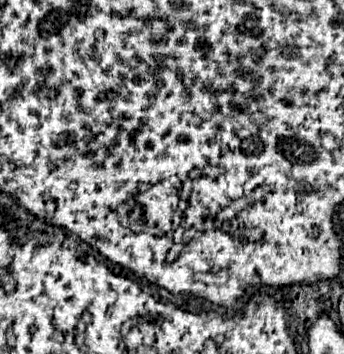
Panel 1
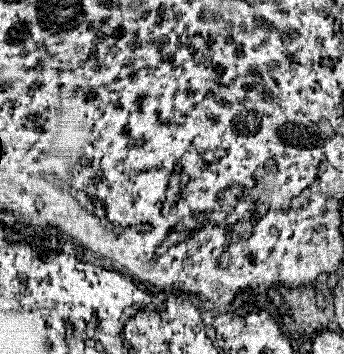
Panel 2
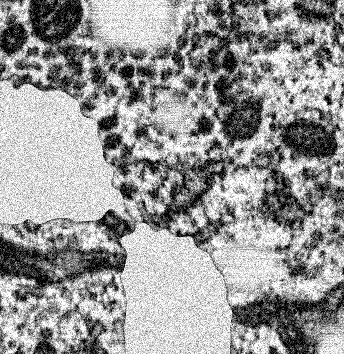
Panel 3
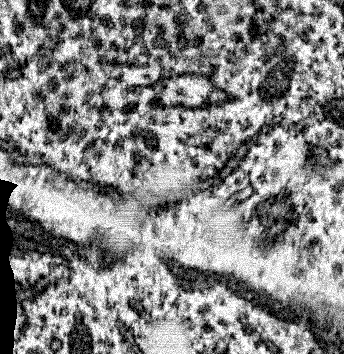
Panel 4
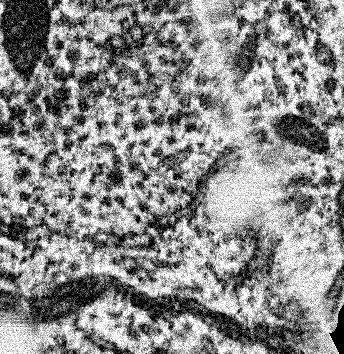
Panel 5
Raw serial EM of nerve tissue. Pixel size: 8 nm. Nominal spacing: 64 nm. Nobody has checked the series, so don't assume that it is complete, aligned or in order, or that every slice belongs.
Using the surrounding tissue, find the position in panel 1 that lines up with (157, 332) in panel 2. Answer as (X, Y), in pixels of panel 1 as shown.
(163, 343)

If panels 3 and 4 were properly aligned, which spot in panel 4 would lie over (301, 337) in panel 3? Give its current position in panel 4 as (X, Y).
(341, 329)

